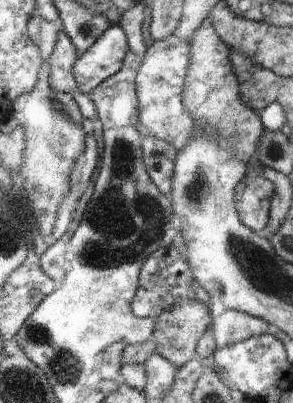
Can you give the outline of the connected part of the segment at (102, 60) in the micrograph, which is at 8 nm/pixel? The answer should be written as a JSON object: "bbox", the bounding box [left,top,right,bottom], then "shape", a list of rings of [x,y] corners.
{"bbox":[73,24,128,95],"shape":[[[118,24],[109,26],[73,64],[78,89],[91,95],[101,82],[121,69],[127,55],[128,36],[124,28]]]}

